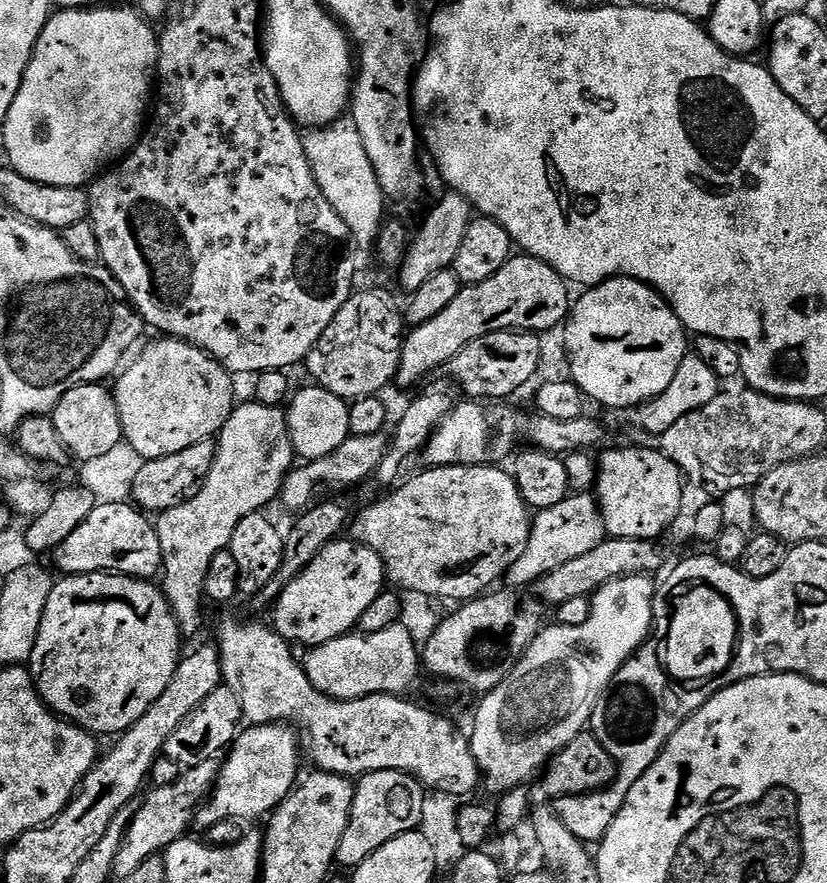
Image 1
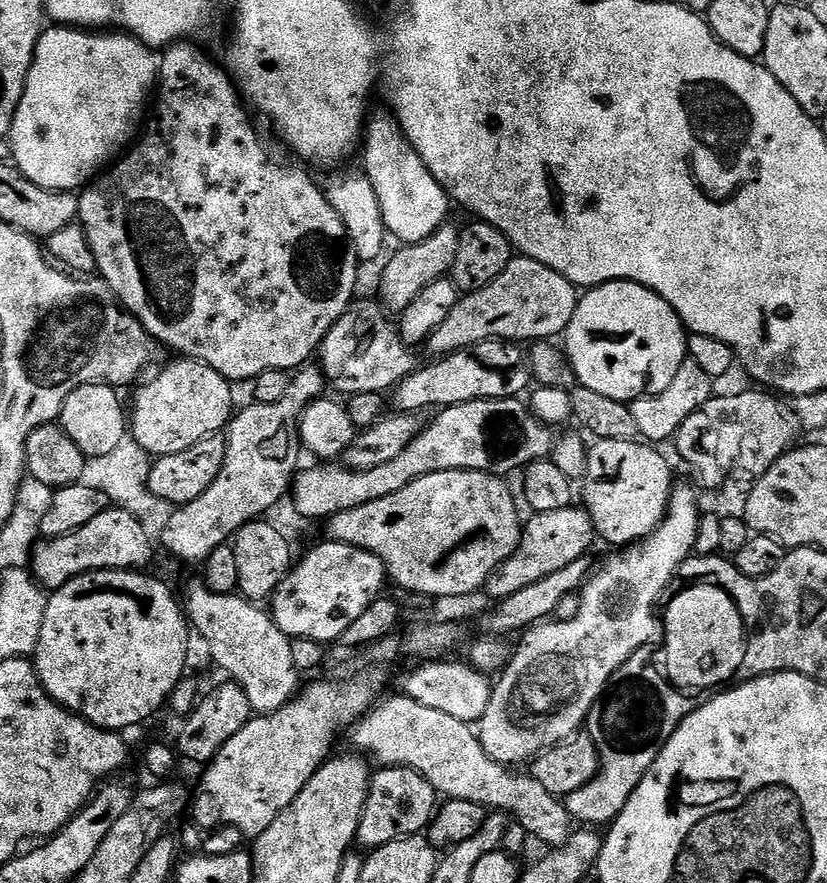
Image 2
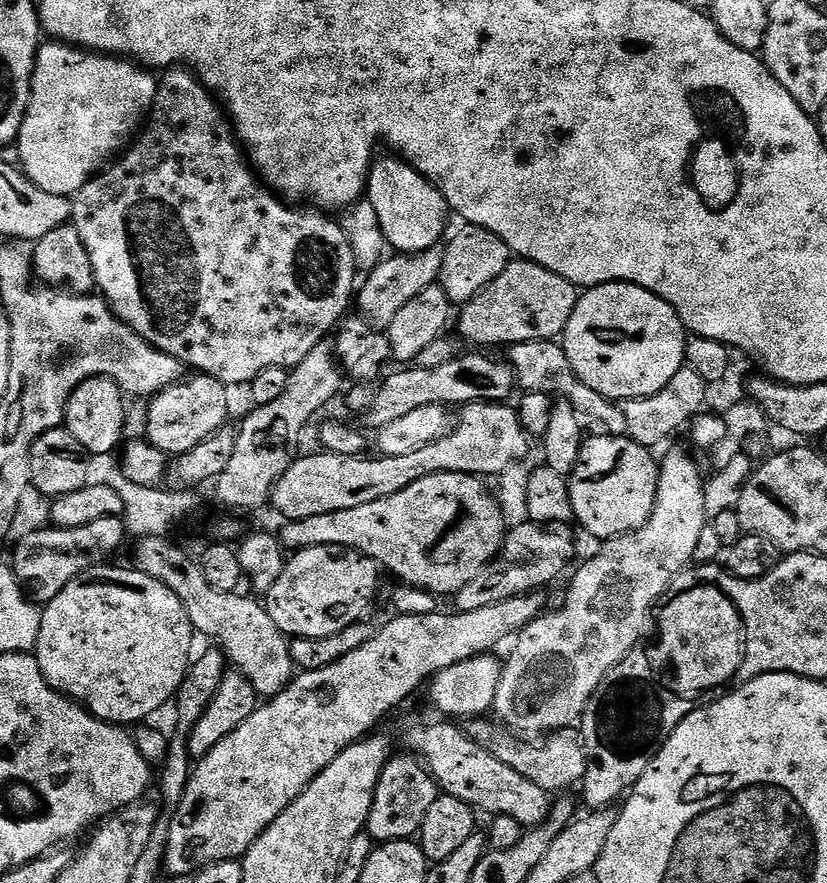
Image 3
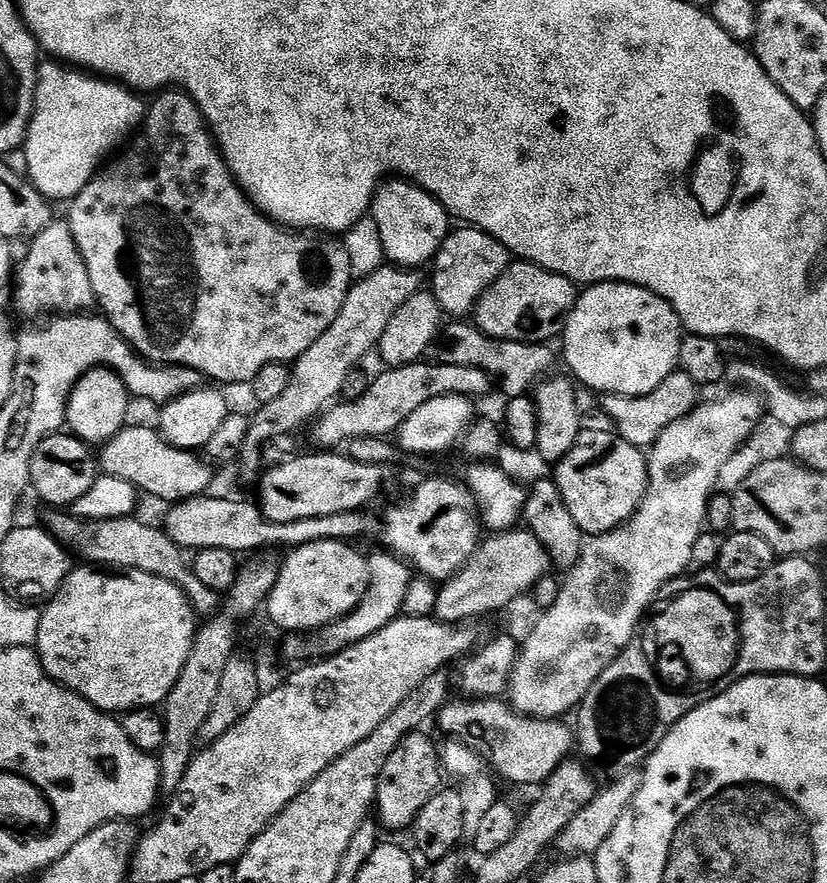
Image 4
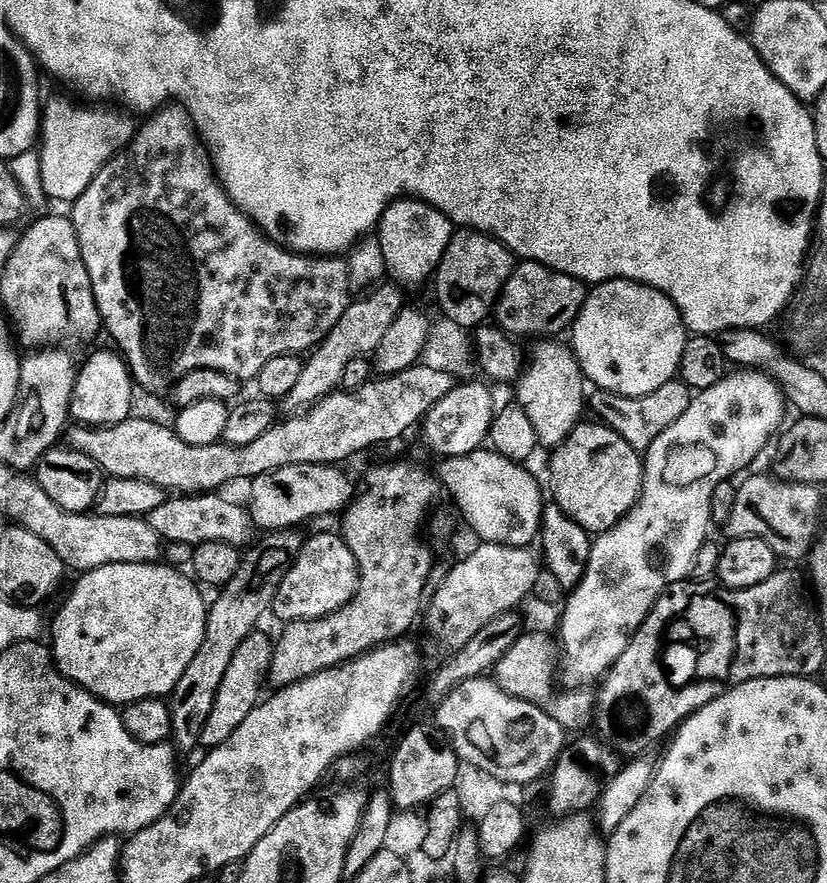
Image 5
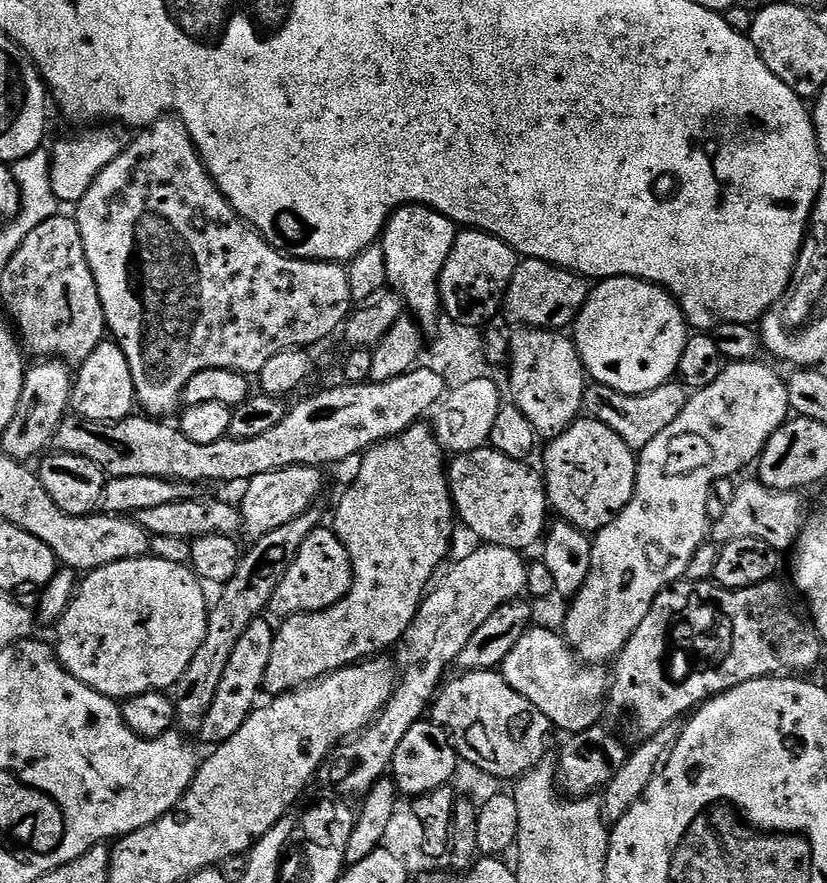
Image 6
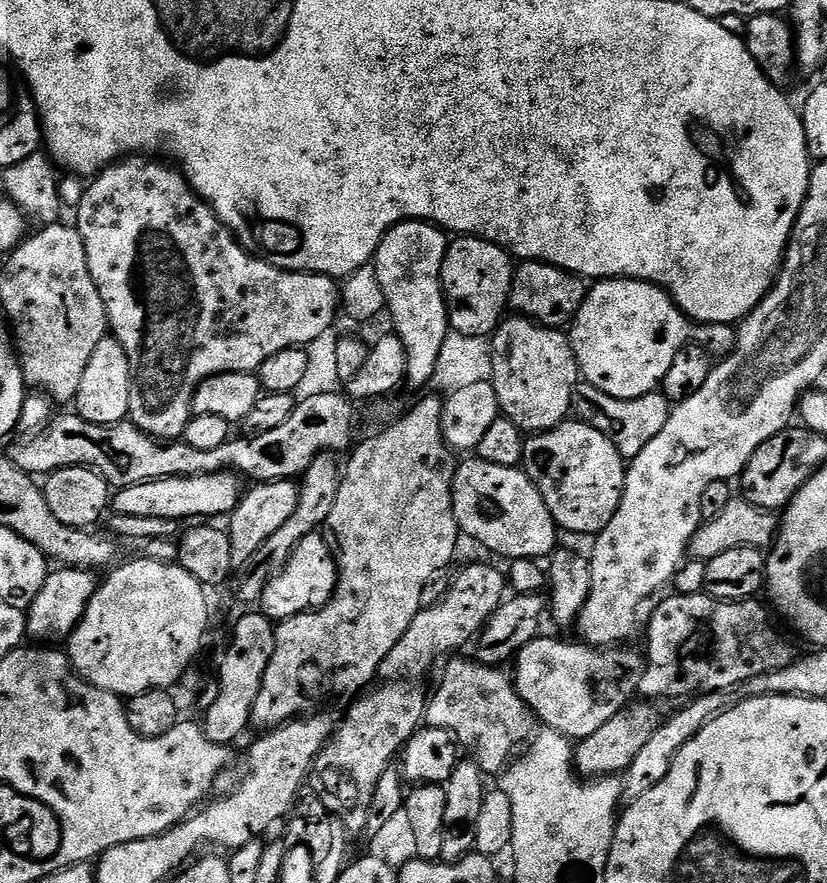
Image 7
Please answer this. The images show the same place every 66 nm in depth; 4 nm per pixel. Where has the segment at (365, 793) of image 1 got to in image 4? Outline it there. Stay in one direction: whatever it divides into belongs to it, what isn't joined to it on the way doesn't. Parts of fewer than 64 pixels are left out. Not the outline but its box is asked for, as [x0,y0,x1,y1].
[375,731,442,832]

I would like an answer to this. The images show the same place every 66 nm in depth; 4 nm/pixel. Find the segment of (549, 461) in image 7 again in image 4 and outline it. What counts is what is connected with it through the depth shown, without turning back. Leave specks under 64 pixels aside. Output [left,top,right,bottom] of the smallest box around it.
[554,430,648,537]

